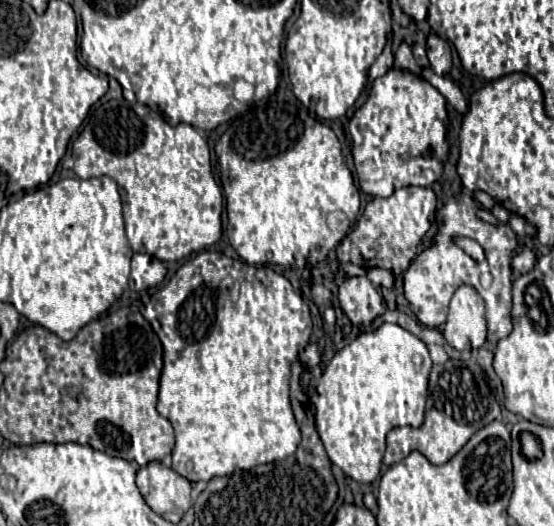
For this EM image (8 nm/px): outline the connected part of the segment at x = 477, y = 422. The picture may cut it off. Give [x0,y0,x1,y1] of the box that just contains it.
[383,360,499,466]

